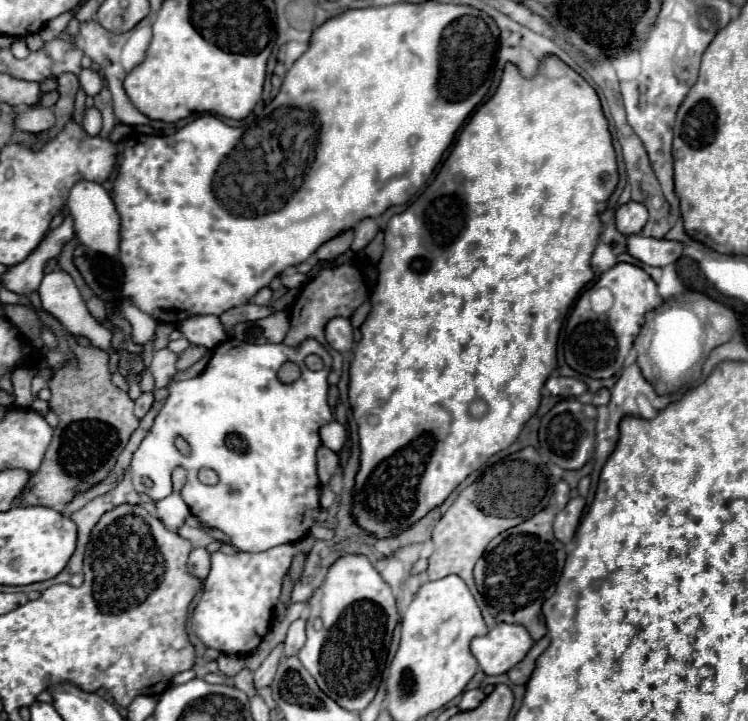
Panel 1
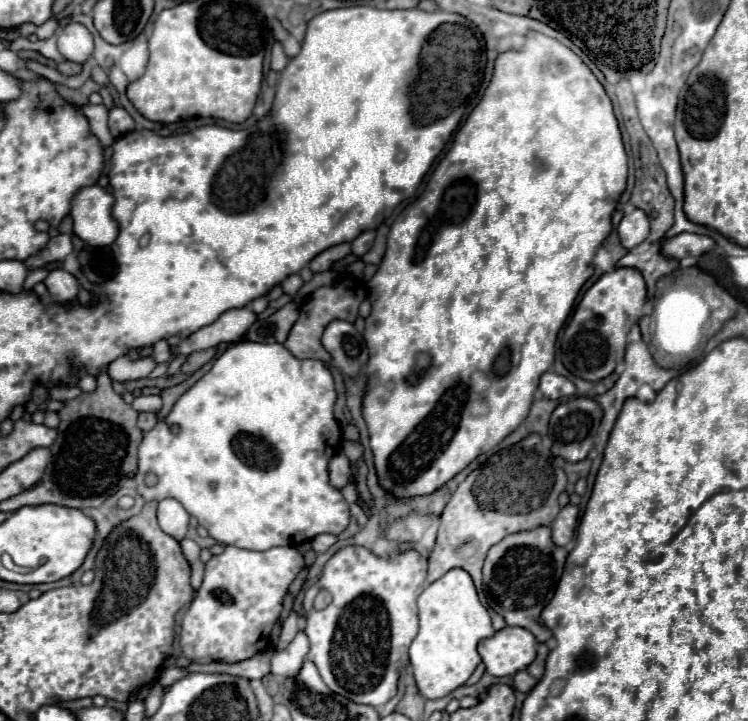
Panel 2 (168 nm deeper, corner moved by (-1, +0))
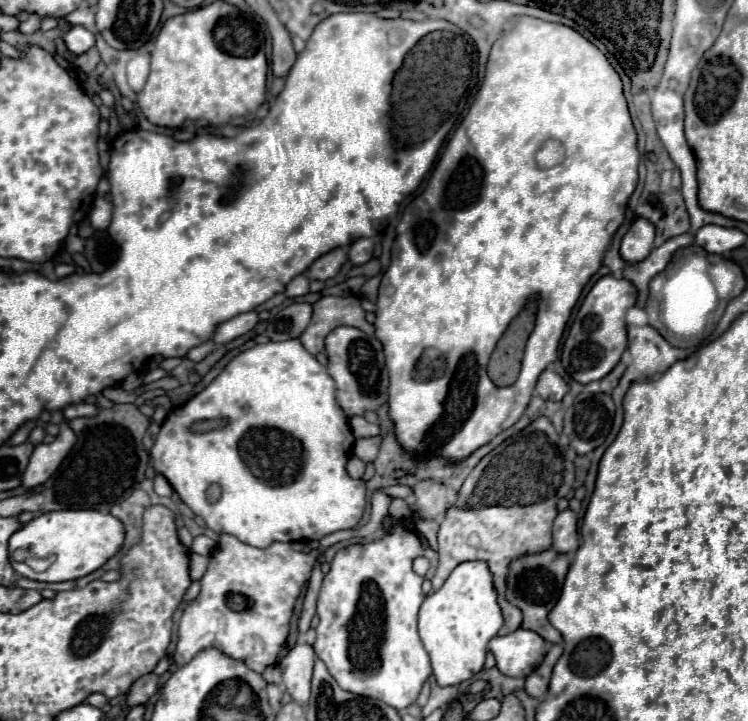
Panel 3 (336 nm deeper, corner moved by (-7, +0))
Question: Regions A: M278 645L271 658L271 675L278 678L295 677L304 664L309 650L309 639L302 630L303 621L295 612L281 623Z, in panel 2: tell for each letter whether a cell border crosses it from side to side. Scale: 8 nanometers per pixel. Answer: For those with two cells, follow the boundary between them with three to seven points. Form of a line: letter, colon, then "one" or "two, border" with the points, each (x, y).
A: two, border (301, 629), (284, 648), (280, 650), (274, 649)

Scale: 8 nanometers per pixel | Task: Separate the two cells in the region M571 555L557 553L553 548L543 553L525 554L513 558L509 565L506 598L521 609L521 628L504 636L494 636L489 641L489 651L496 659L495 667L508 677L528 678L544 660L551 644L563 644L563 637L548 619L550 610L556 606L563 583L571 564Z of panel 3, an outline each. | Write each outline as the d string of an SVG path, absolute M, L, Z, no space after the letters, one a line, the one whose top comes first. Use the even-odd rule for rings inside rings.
M551 548L543 553L525 554L525 557L513 558L509 565L505 596L516 608L521 609L523 613L521 628L538 633L550 645L563 644L563 637L550 623L548 614L558 602L571 562L571 555L557 553Z
M518 628L489 641L489 651L496 659L495 667L508 677L528 678L549 651L547 641L534 631Z

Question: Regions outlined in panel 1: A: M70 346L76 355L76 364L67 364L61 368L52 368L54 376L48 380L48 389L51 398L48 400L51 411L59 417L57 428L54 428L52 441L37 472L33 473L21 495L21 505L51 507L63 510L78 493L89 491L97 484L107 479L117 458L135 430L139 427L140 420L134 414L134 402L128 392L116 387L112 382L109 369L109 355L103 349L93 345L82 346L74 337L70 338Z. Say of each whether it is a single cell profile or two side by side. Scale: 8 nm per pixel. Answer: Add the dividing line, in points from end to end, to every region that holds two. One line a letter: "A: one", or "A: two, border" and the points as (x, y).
A: one

